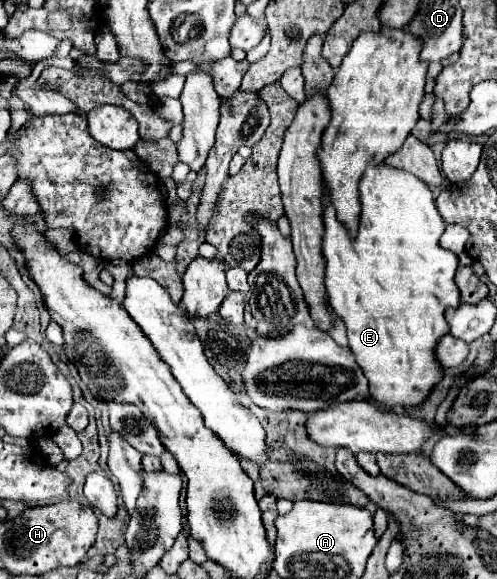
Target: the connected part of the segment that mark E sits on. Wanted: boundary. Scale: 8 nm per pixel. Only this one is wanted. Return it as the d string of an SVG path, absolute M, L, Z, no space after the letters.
M373 165L365 171L361 183L359 183L359 191L361 191L361 221L359 221L359 233L355 239L351 239L349 231L335 219L335 211L333 207L325 205L323 211L323 221L325 221L325 237L323 237L323 255L327 259L327 275L325 275L325 285L327 285L327 293L329 293L329 305L333 307L333 311L341 317L341 321L347 325L347 339L349 339L349 349L355 355L355 361L361 365L365 377L369 379L369 395L375 403L385 405L387 409L393 409L397 405L401 407L417 407L421 403L425 403L425 399L431 395L431 391L435 389L435 385L441 381L443 377L443 367L435 357L435 347L439 343L439 339L443 335L449 333L449 325L445 321L445 311L449 307L457 309L461 305L461 295L459 295L459 287L455 283L455 269L457 269L457 255L443 249L439 245L439 237L445 231L445 223L441 221L441 215L435 207L435 199L431 189L421 183L415 175L409 175L407 171L395 171L387 165Z

